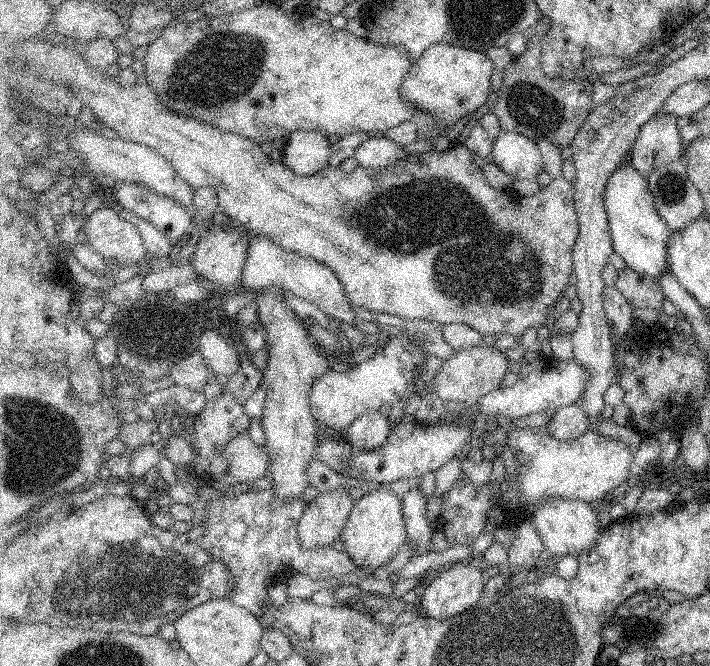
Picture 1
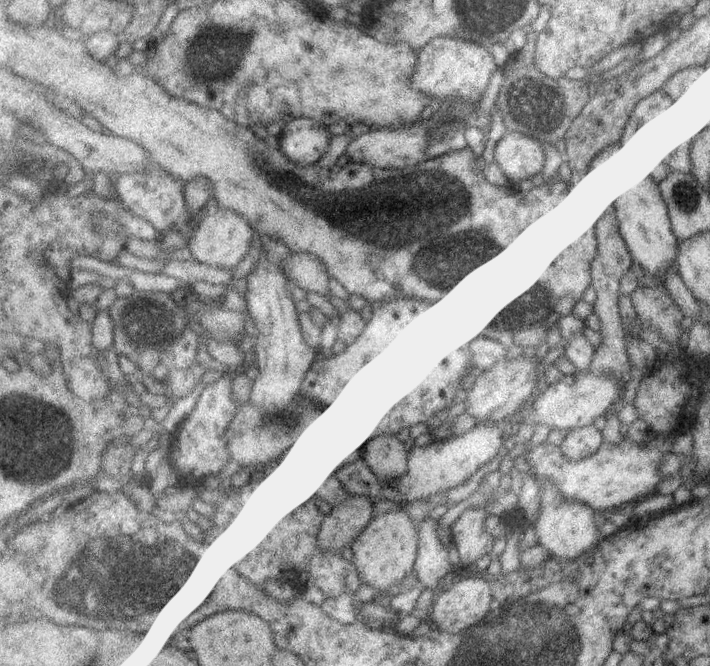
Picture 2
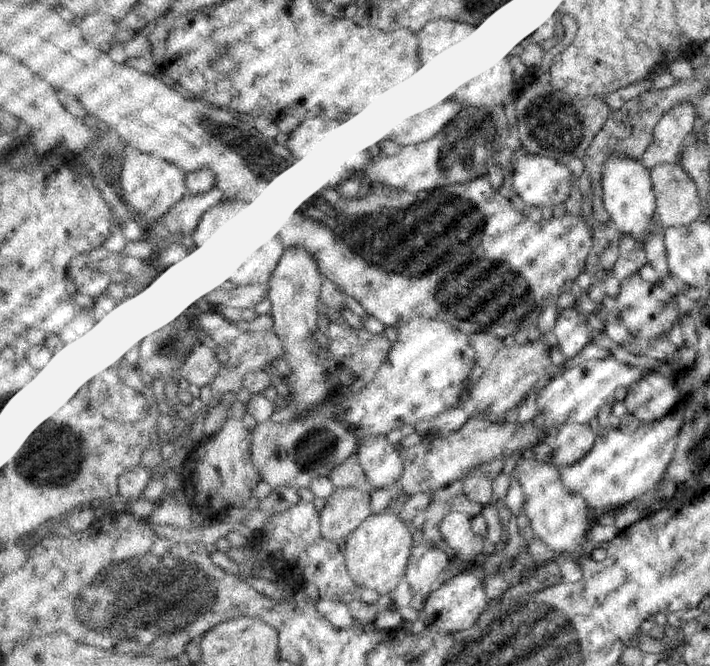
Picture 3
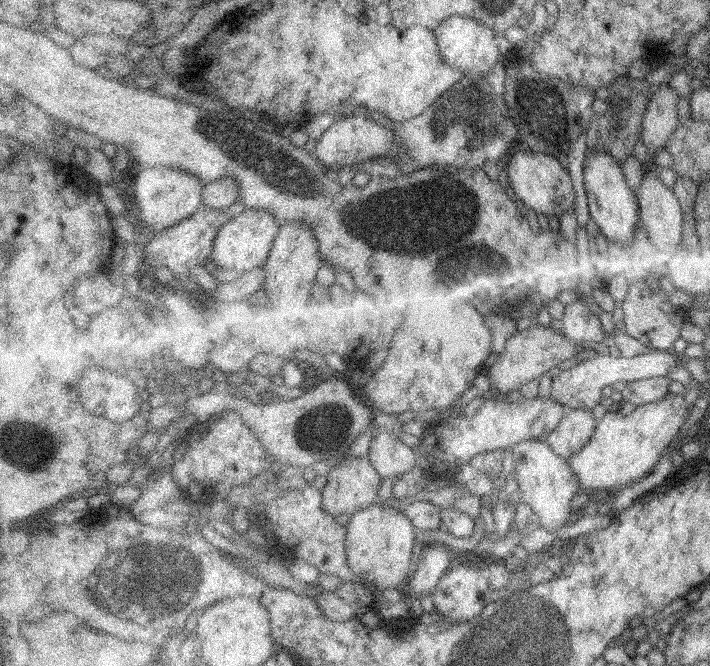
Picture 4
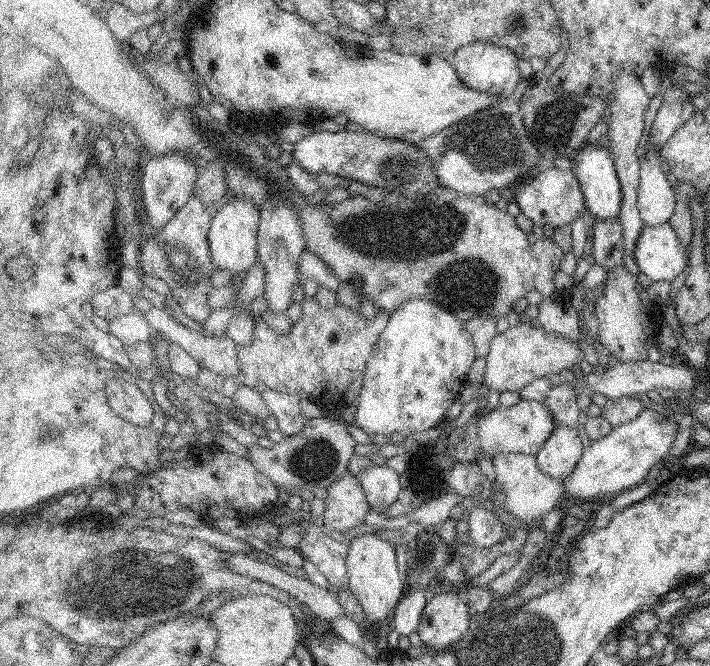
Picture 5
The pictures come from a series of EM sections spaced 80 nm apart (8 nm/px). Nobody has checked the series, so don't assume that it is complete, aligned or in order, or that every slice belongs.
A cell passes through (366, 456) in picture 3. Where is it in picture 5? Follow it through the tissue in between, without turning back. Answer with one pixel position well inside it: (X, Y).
(382, 487)

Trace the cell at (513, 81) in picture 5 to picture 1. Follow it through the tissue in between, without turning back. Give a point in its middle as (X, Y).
(450, 81)

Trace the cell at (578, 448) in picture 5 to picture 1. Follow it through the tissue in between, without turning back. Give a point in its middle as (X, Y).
(568, 424)

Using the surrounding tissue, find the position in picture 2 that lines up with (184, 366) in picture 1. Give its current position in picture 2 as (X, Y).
(174, 356)

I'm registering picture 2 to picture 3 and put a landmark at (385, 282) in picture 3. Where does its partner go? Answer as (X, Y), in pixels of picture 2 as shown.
(361, 256)

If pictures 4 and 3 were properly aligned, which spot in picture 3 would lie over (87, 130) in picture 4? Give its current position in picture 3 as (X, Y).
(90, 108)

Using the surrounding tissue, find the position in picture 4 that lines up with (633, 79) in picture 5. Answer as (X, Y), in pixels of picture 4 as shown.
(619, 65)

